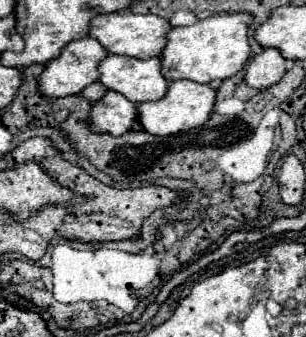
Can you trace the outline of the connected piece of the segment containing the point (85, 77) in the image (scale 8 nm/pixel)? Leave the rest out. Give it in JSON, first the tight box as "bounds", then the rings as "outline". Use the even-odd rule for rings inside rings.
{"bounds":[37,36,107,98],"outline":[[[85,36],[79,40],[69,42],[63,50],[59,58],[53,58],[45,64],[45,70],[41,72],[39,80],[37,80],[37,90],[49,98],[57,98],[57,96],[71,96],[71,94],[79,94],[87,84],[97,82],[99,72],[97,72],[97,64],[107,56],[107,50],[93,38]]]}

